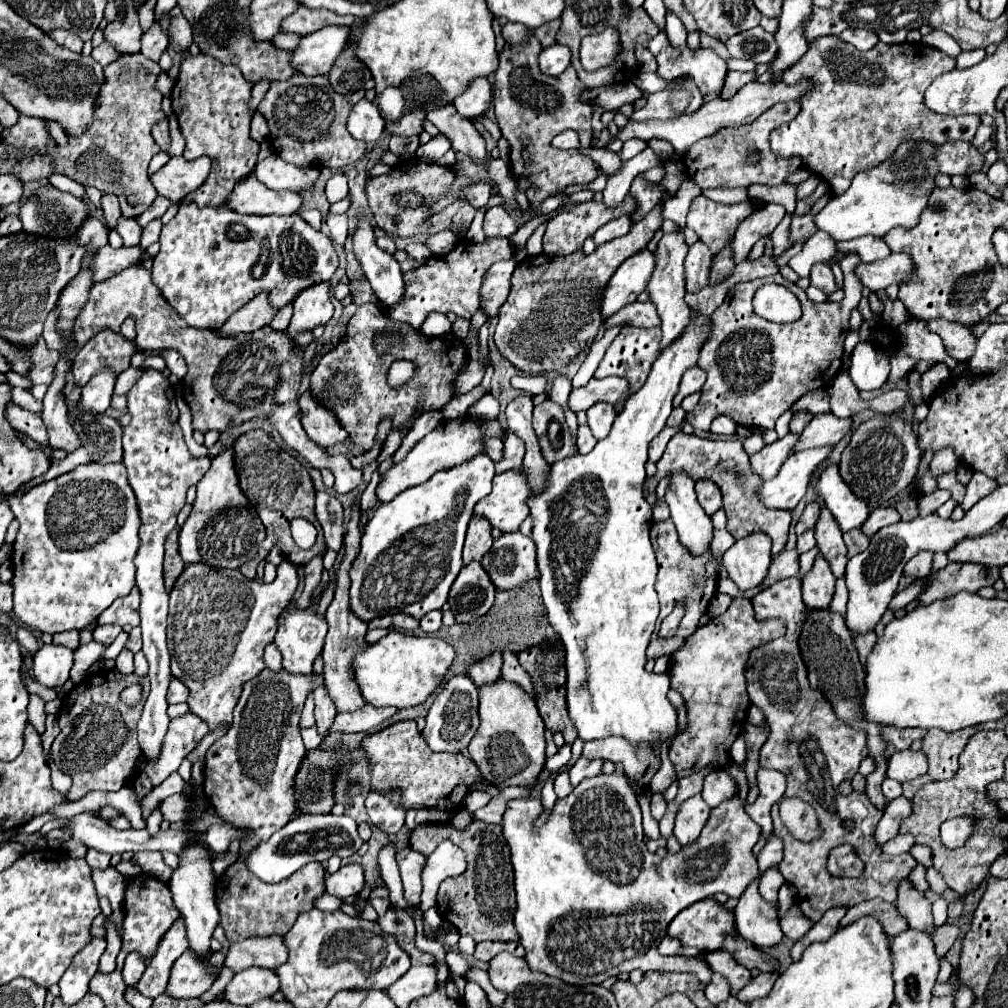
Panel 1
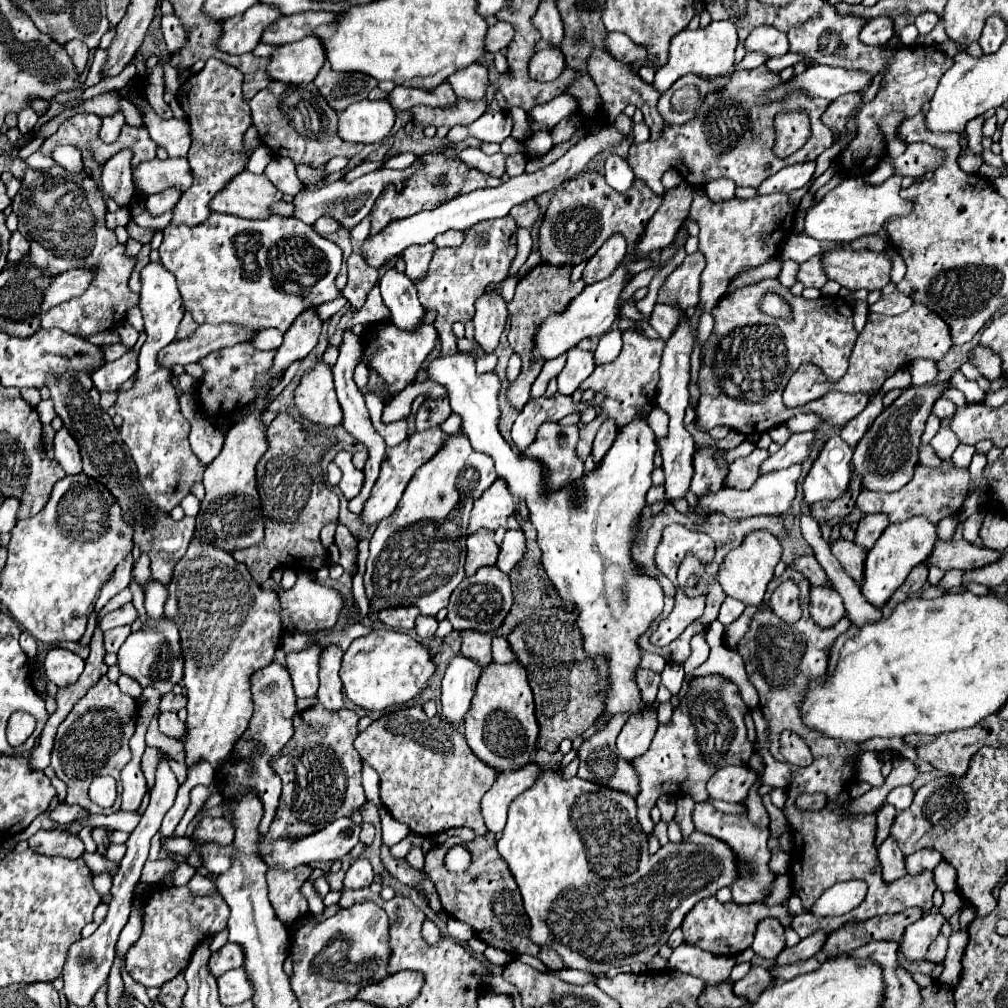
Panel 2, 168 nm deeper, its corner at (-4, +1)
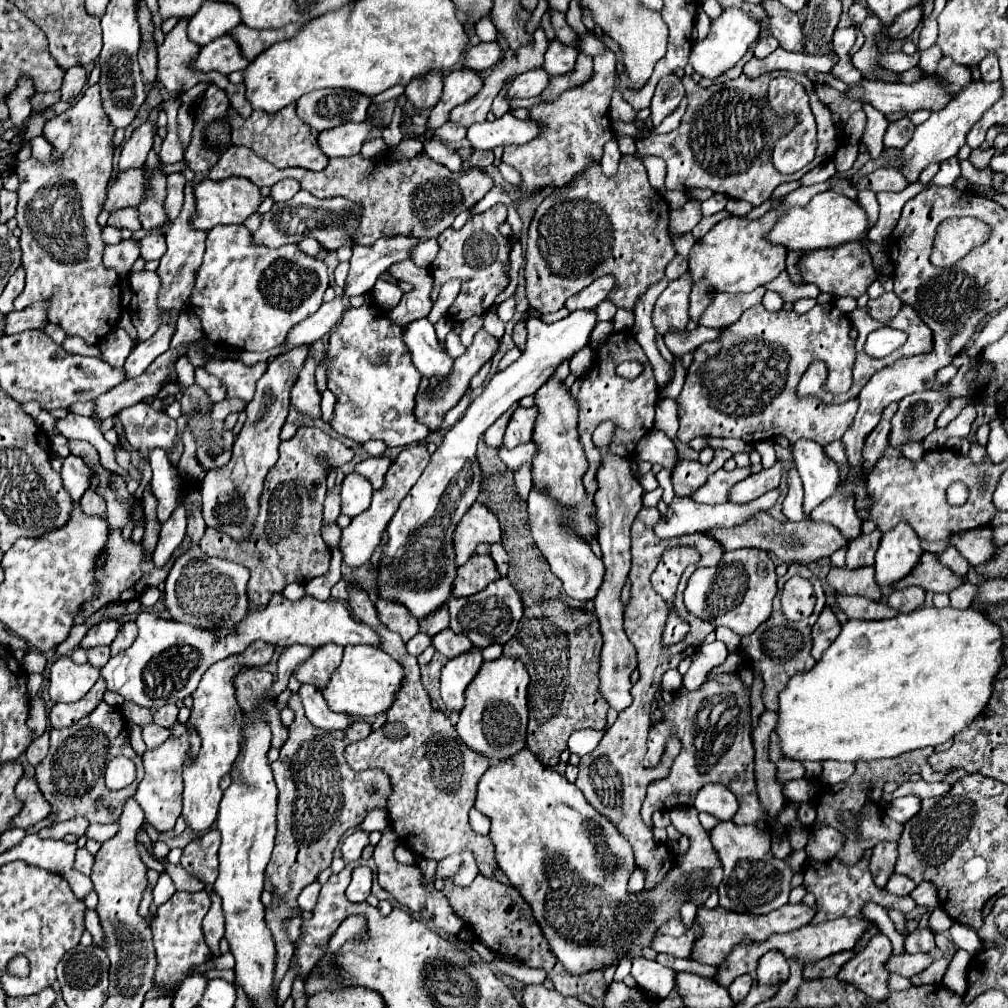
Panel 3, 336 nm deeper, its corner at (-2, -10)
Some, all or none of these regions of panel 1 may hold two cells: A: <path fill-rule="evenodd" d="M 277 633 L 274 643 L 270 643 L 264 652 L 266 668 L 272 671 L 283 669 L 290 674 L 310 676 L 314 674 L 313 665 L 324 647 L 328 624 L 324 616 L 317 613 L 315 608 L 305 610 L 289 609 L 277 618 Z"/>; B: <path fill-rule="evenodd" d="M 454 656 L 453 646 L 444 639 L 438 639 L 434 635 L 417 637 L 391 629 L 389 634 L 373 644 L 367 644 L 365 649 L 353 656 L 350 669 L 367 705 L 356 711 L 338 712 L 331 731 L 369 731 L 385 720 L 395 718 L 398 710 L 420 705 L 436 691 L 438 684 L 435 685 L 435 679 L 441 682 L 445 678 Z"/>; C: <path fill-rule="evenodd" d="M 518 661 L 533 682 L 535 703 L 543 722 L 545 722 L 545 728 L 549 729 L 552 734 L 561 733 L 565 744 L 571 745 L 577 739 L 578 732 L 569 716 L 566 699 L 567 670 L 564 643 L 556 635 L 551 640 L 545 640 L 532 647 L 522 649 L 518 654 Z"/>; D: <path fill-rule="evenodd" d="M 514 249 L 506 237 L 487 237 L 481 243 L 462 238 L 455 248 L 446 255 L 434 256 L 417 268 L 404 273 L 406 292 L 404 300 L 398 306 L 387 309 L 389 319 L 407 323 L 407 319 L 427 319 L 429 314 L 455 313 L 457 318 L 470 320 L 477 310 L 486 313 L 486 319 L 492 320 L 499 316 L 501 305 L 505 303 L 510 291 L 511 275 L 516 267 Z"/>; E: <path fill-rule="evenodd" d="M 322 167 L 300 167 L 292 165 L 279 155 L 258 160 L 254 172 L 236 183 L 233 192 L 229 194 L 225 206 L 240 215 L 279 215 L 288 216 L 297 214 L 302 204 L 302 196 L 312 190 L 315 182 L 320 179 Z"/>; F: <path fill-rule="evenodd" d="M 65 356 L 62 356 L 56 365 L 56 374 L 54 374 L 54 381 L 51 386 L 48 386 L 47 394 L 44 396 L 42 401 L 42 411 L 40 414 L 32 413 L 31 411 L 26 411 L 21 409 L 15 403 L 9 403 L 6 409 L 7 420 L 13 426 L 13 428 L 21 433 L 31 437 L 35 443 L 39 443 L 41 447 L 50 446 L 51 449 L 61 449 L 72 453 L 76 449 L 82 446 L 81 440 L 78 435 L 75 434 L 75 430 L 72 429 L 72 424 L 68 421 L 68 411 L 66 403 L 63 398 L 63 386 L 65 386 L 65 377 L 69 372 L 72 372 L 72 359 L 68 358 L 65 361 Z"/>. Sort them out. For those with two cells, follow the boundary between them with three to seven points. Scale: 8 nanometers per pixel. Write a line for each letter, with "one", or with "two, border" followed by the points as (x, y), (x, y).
A: two, border (274, 642), (281, 653), (281, 665), (283, 668)
B: two, border (367, 705), (394, 706), (398, 709)
C: one
D: two, border (513, 258), (495, 262), (484, 273), (477, 292), (480, 309)
E: two, border (254, 172), (262, 184), (273, 190), (290, 190), (302, 195)
F: two, border (40, 414), (39, 416), (48, 436), (47, 442), (49, 445)

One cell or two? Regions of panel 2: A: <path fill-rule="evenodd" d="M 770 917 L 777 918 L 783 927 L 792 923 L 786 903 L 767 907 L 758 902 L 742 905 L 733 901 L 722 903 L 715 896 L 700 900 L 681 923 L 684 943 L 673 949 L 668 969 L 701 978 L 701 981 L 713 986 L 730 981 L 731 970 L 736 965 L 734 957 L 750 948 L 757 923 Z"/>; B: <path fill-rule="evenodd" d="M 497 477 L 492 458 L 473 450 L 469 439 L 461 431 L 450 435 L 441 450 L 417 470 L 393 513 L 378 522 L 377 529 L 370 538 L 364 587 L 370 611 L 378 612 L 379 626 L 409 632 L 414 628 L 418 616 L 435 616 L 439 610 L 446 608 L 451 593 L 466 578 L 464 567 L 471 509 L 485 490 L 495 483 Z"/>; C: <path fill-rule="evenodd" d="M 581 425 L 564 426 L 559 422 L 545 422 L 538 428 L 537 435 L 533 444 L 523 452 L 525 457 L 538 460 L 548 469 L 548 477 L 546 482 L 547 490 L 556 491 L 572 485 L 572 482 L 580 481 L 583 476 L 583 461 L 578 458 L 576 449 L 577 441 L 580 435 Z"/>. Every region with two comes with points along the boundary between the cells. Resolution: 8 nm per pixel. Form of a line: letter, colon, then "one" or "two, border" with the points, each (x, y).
A: two, border (683, 943), (700, 947), (717, 955), (731, 955), (733, 957)
B: two, border (378, 613), (387, 607), (414, 605), (420, 614)
C: one

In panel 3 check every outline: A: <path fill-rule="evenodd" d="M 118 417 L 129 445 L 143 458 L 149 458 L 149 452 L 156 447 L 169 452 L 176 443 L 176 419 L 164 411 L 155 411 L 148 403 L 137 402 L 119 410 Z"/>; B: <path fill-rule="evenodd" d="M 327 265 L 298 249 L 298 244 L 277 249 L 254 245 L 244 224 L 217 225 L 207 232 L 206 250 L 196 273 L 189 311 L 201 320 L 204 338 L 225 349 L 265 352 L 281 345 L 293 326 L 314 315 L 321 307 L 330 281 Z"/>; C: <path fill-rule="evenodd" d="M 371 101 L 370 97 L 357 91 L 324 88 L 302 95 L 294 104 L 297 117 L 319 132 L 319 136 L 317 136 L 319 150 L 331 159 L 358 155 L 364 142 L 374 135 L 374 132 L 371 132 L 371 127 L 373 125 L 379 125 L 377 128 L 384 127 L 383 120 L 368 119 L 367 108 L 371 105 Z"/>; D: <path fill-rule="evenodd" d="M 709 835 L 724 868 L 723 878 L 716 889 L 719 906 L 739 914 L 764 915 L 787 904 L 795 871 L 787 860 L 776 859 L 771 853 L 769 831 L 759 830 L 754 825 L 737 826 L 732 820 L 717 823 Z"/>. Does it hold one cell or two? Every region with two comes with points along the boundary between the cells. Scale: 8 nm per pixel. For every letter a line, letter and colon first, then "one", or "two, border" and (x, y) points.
A: one
B: one
C: two, border (368, 119), (360, 122), (343, 122), (333, 128), (327, 128), (319, 132)
D: one

